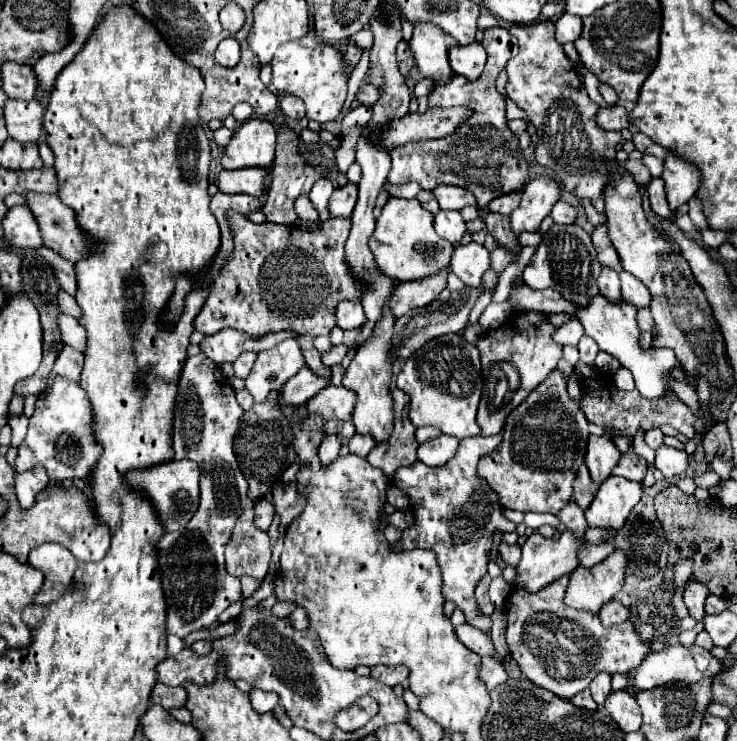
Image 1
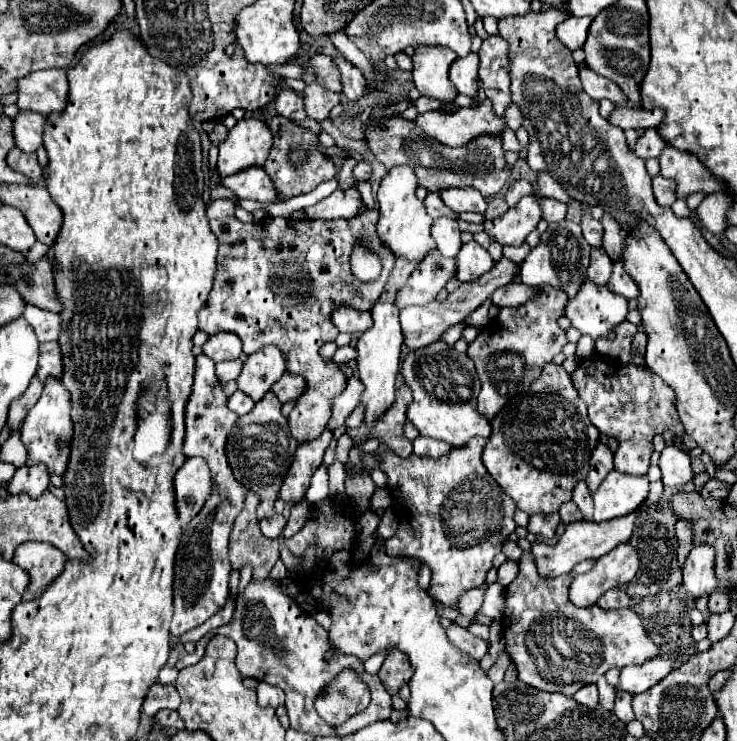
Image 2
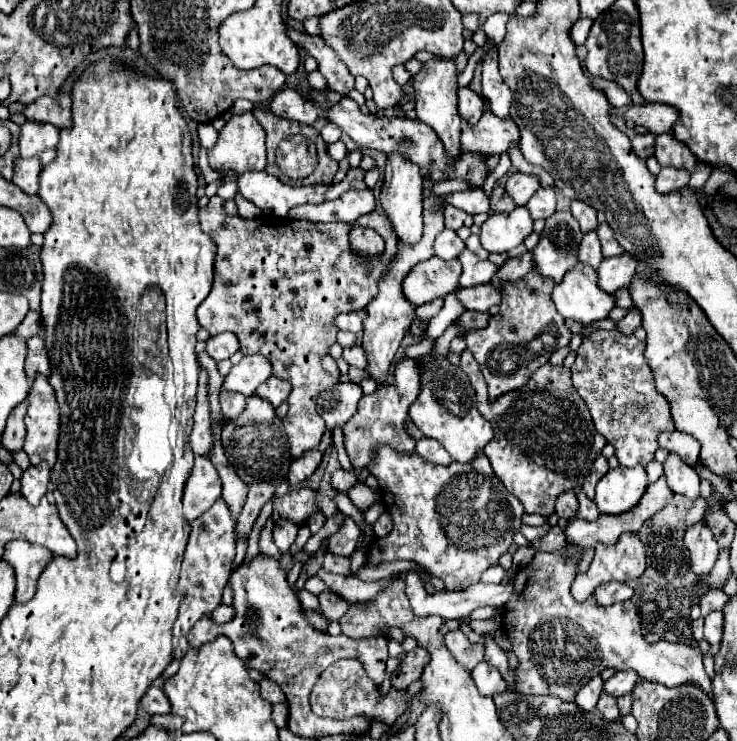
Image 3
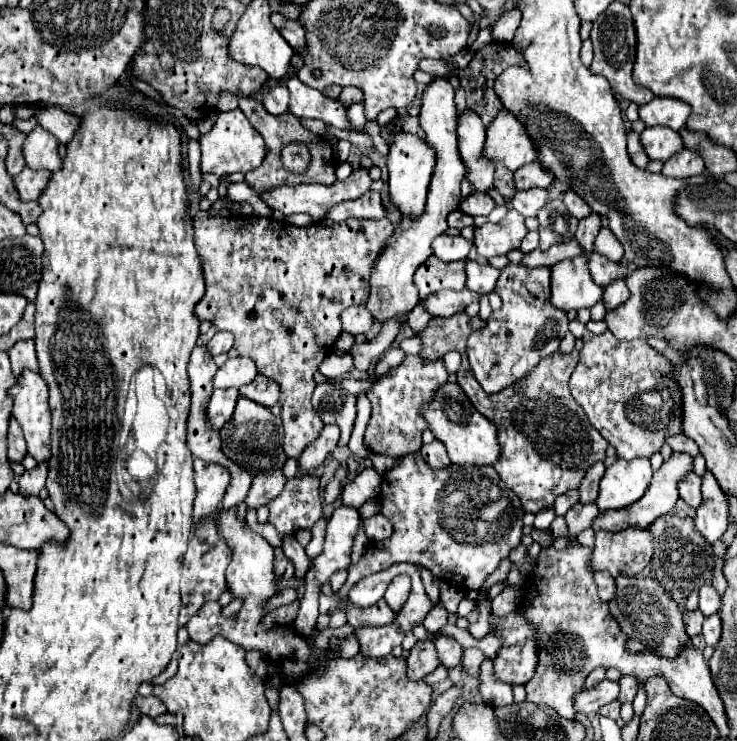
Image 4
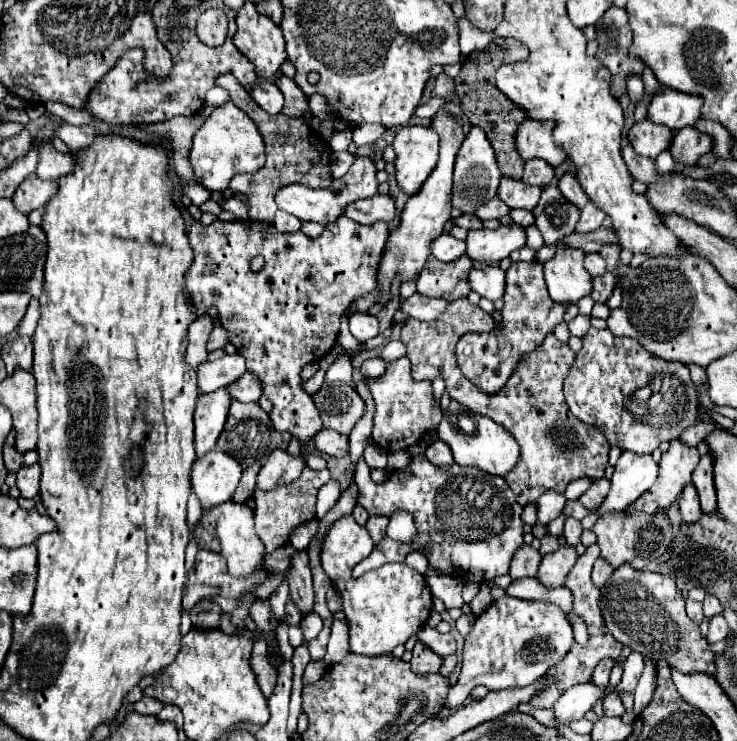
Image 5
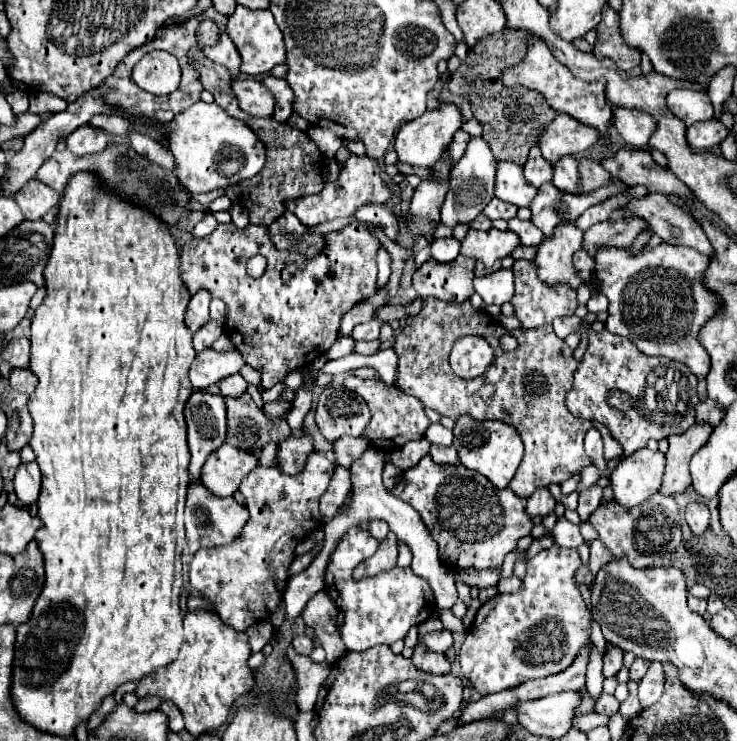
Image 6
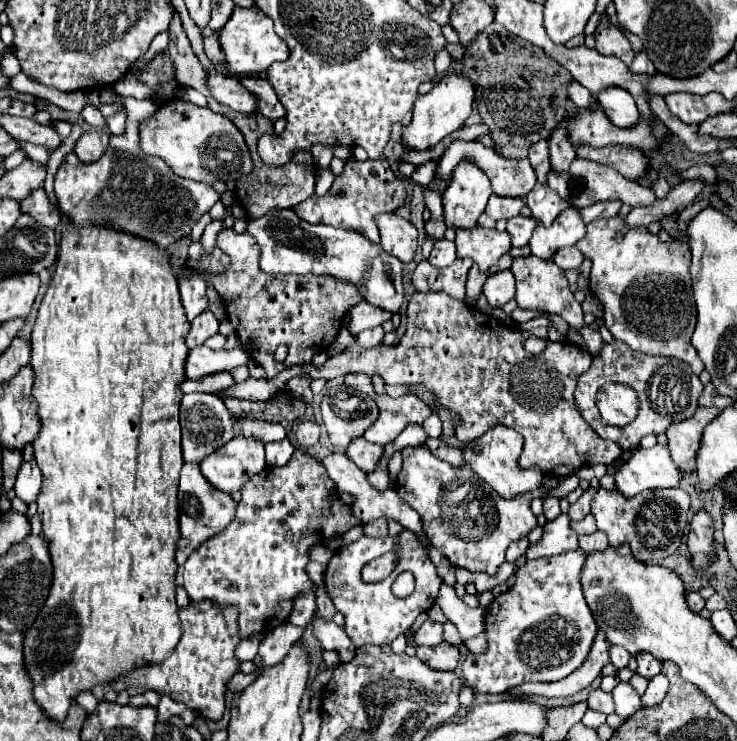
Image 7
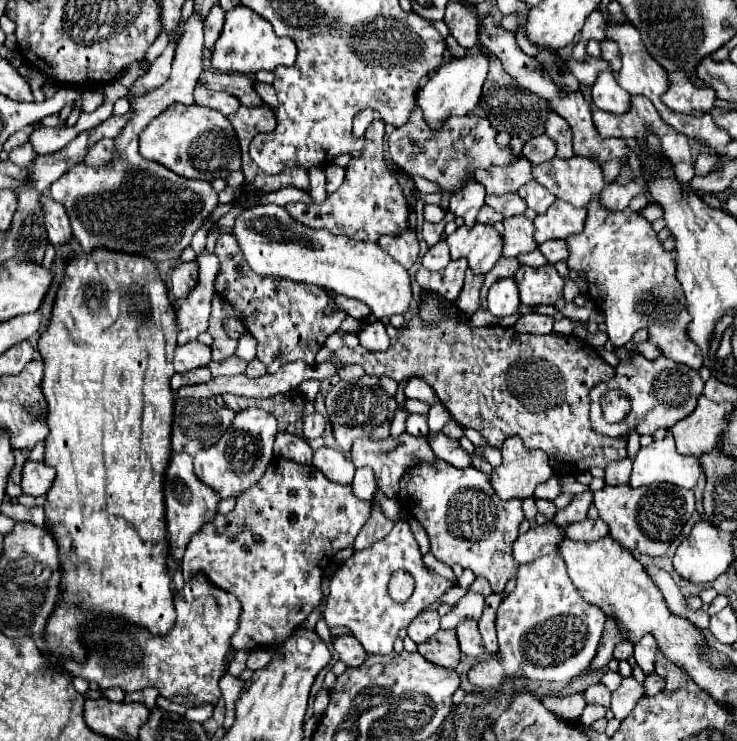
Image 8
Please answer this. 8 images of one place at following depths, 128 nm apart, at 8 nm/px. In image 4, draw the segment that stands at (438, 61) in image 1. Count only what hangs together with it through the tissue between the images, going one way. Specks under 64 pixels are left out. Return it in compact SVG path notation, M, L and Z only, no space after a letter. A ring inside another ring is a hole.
M438 76L434 78L424 94L422 94L422 106L420 106L420 126L426 134L426 142L436 150L436 168L432 172L430 188L428 188L428 202L426 202L426 212L420 220L416 222L406 222L396 228L392 238L388 238L386 248L382 250L374 270L372 270L372 290L370 298L366 302L368 312L384 324L390 318L396 318L400 328L406 326L406 318L412 312L412 308L420 302L418 290L414 286L414 272L416 268L426 262L428 256L432 256L432 240L448 230L446 218L452 210L458 208L462 196L460 196L460 182L464 178L464 162L460 162L460 150L458 150L458 138L456 138L456 128L458 128L458 112L454 104L454 86L450 84L448 78Z

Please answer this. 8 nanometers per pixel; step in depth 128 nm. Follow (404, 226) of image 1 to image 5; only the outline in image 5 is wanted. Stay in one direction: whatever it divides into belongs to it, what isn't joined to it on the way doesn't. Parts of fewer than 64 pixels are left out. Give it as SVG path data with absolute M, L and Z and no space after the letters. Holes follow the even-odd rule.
M362 124L353 129L353 142L357 146L372 144L377 140L377 131L386 131L387 129L381 124ZM404 126L396 132L392 146L396 150L396 180L398 188L414 196L426 182L438 162L438 134L430 126Z

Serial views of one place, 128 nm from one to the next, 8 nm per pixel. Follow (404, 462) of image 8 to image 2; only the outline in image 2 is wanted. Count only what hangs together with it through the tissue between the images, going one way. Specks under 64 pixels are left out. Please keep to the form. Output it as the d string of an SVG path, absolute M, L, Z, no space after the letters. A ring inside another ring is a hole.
M324 430L316 440L304 442L298 446L292 466L288 470L288 476L284 478L284 484L280 488L280 498L288 504L300 504L306 498L308 482L318 468L318 464L324 458L326 446L332 442L332 432Z

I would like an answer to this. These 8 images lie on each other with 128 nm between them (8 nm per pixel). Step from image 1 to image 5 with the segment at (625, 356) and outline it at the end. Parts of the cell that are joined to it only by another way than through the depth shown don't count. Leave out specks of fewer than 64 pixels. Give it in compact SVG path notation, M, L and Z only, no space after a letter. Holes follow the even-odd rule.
M560 246L556 256L544 264L550 298L558 304L576 304L592 292L592 276L584 270L584 250Z

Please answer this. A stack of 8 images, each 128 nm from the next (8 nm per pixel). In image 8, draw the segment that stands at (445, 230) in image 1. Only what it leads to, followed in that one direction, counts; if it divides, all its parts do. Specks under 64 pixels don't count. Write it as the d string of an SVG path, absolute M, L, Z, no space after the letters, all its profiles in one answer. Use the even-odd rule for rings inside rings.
M440 240L436 246L432 246L422 258L422 266L428 270L444 270L448 262L450 262L450 250L446 240Z

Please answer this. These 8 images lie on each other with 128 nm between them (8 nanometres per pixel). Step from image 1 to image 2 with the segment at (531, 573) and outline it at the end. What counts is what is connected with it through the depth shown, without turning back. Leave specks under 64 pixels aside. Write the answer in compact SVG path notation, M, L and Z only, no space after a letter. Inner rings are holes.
M636 510L636 512L632 512L632 514L624 516L624 518L614 518L612 522L600 522L600 524L596 524L596 522L586 522L586 520L566 524L564 534L560 536L560 542L558 542L556 546L548 546L548 544L544 544L544 542L534 542L530 552L532 552L532 556L534 556L534 562L536 562L536 566L538 566L540 576L544 576L544 578L556 578L556 576L560 576L560 574L570 574L572 568L574 568L578 562L588 560L588 558L596 560L596 558L608 554L608 552L610 552L612 548L616 548L618 544L628 542L638 514L640 514L640 510Z

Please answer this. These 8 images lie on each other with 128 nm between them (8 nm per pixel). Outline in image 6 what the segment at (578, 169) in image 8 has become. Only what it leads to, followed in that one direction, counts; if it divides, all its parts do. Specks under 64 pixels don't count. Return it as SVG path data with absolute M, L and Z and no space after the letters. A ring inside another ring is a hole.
M582 160L580 162L580 176L582 176L582 190L584 194L610 184L610 174L600 166L600 162L594 160ZM648 194L644 198L630 200L628 210L644 218L666 244L682 244L706 256L714 254L708 236L692 214L686 214L682 206L672 204L664 194Z

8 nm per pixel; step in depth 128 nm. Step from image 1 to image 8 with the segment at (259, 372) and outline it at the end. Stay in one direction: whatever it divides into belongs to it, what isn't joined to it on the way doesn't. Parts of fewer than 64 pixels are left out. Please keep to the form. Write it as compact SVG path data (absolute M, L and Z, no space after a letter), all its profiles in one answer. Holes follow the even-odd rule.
M188 342L184 346L178 346L174 352L174 368L176 372L188 372L202 366L208 366L212 360L210 346L204 346L200 342Z

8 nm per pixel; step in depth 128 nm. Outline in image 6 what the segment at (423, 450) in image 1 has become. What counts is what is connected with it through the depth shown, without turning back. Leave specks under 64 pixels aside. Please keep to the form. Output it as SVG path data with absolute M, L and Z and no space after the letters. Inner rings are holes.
M430 446L430 456L438 464L458 464L458 454L454 446Z

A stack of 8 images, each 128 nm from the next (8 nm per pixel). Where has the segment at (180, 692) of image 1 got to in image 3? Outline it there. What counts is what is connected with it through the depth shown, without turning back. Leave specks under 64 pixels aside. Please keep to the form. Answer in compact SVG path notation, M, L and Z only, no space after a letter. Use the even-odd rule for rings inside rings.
M150 686L148 692L144 694L144 698L140 700L140 706L148 712L148 714L170 714L170 702L168 696L164 694L162 688L158 686Z

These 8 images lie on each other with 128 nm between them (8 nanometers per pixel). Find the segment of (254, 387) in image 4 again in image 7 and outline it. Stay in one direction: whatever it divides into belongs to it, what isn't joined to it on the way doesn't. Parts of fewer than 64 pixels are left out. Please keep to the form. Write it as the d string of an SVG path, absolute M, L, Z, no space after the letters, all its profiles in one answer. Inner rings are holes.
M220 372L220 374L212 374L200 380L186 380L180 384L182 392L224 392L228 388L232 388L236 382L232 378L232 374L228 372Z

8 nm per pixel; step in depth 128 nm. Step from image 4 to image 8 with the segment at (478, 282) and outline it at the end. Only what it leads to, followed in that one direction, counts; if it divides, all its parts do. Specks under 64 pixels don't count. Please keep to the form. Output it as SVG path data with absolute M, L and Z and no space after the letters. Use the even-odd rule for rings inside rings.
M500 278L488 290L488 310L494 316L510 316L516 314L520 304L518 286L512 278Z

